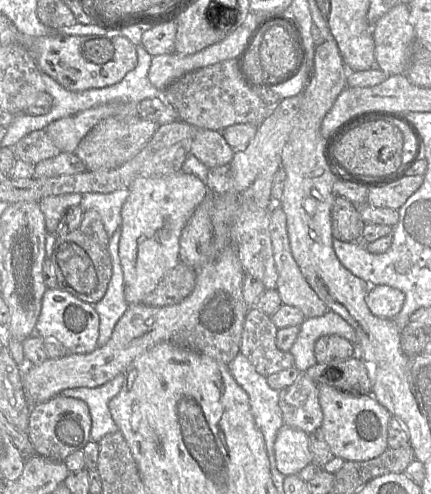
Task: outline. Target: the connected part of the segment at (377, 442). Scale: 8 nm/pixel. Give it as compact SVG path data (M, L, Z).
M318 384L319 403L323 412L320 429L335 457L344 461L366 461L387 448L390 413L371 394L348 394L333 387Z

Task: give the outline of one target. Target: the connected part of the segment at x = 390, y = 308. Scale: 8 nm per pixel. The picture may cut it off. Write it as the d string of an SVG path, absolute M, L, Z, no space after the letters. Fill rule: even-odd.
M388 285L370 286L366 294L366 305L379 318L393 319L404 303L404 293Z

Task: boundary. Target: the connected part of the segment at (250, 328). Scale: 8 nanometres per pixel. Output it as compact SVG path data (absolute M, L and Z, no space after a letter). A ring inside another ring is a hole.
M252 307L245 317L240 353L265 378L294 366L290 351L282 351L276 346L278 328L271 317Z

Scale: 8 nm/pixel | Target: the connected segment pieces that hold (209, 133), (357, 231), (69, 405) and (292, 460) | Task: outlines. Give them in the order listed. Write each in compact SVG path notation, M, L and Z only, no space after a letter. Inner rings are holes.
M197 129L190 154L209 169L229 165L233 159L234 151L227 144L221 131Z
M341 196L335 197L331 208L333 238L343 242L361 241L365 224L361 218L359 206Z
M58 395L33 405L27 433L37 454L64 461L71 453L82 450L90 441L91 424L90 411L83 400Z
M285 424L275 439L274 454L277 469L284 476L298 475L304 467L313 463L309 435Z

